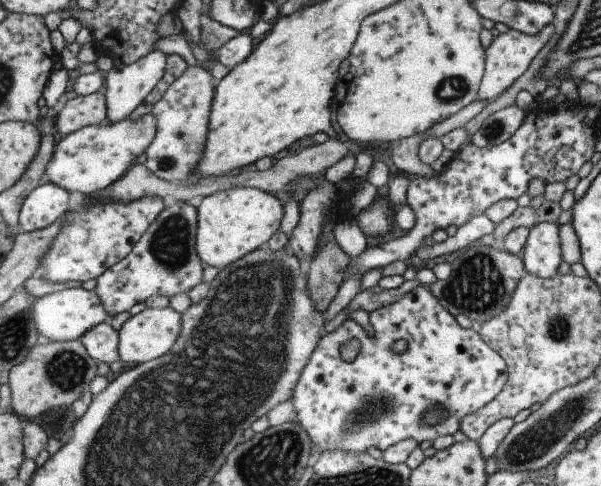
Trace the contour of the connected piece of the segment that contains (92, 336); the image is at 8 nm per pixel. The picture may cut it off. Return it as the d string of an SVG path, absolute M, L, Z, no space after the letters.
M105 322L98 327L92 328L77 339L83 342L95 360L103 361L107 364L113 364L113 362L121 360L120 336L110 322Z

